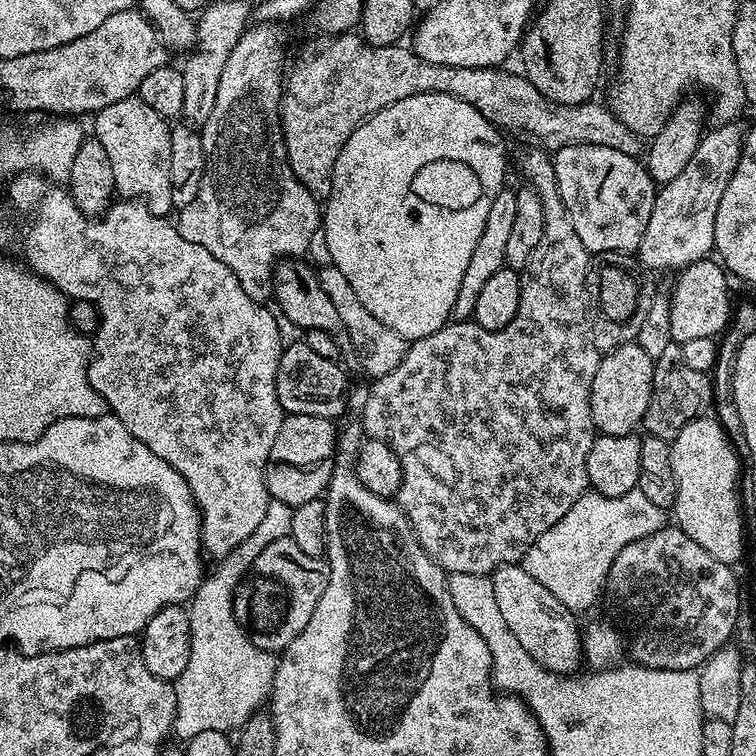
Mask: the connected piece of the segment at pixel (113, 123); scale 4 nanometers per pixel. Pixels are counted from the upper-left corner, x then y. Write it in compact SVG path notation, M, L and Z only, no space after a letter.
M128 96L122 102L114 102L101 112L95 113L96 132L94 139L102 142L106 155L110 158L110 166L114 170L116 191L121 197L138 200L145 204L150 211L159 216L168 216L173 211L170 198L170 134L169 121L158 114L158 110L150 110L146 102L136 96Z

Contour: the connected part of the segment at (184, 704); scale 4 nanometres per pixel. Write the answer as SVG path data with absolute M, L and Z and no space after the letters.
M269 499L268 509L262 522L246 542L242 542L227 558L219 561L220 566L211 574L205 575L200 581L200 588L190 601L188 617L190 618L190 658L186 662L186 670L174 681L176 689L176 718L173 724L175 735L181 736L181 741L194 738L194 734L202 734L202 730L218 730L231 733L244 727L254 713L265 707L266 701L272 694L272 683L276 673L277 657L271 652L254 646L244 628L236 621L232 600L240 581L248 575L248 569L262 554L262 550L270 542L283 540L292 531L292 510L289 504Z

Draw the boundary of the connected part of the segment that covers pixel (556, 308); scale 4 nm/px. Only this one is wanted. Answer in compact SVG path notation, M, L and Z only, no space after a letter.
M532 146L532 149L525 154L520 160L520 168L524 171L524 176L527 183L538 194L538 198L542 198L542 210L546 214L546 226L542 226L542 242L538 242L538 250L534 250L534 254L530 254L530 262L520 272L520 285L522 286L522 298L518 302L518 314L514 314L512 321L502 330L491 332L482 326L478 326L475 322L449 322L444 325L442 330L438 330L434 334L430 334L421 340L413 340L409 343L408 353L402 358L402 362L398 362L398 366L394 366L394 370L390 370L390 374L385 376L375 377L371 381L372 389L368 392L368 397L364 400L364 420L362 419L363 431L367 433L371 439L385 440L394 450L394 454L398 454L398 460L402 462L402 486L396 491L394 500L400 505L401 510L406 514L406 518L412 523L412 529L416 532L420 545L430 554L430 558L434 558L437 564L444 569L445 573L457 572L458 574L482 574L483 576L491 576L496 569L503 564L514 564L523 561L524 556L530 550L530 546L534 546L534 542L538 542L538 538L542 538L542 534L546 534L546 530L550 530L550 526L554 526L554 522L558 522L558 518L562 518L562 514L566 514L566 510L570 510L570 506L574 506L574 502L578 502L578 498L584 495L589 487L588 475L586 474L586 458L590 454L590 446L593 440L596 439L598 433L592 415L590 414L590 386L594 382L594 374L598 374L598 366L600 365L601 353L598 346L594 346L594 338L592 337L592 325L588 322L588 265L590 263L590 253L586 250L586 246L582 246L582 238L578 238L578 233L574 231L574 222L570 222L570 214L566 210L566 202L562 202L562 194L558 190L558 178L554 174L554 166L552 165L553 157L547 151L541 150L539 147Z

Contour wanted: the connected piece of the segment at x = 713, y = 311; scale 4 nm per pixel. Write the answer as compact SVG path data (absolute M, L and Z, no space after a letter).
M705 258L679 269L677 276L680 277L668 296L673 341L682 345L694 338L719 337L728 327L734 311L734 300L728 297L730 289L725 269L715 259Z

